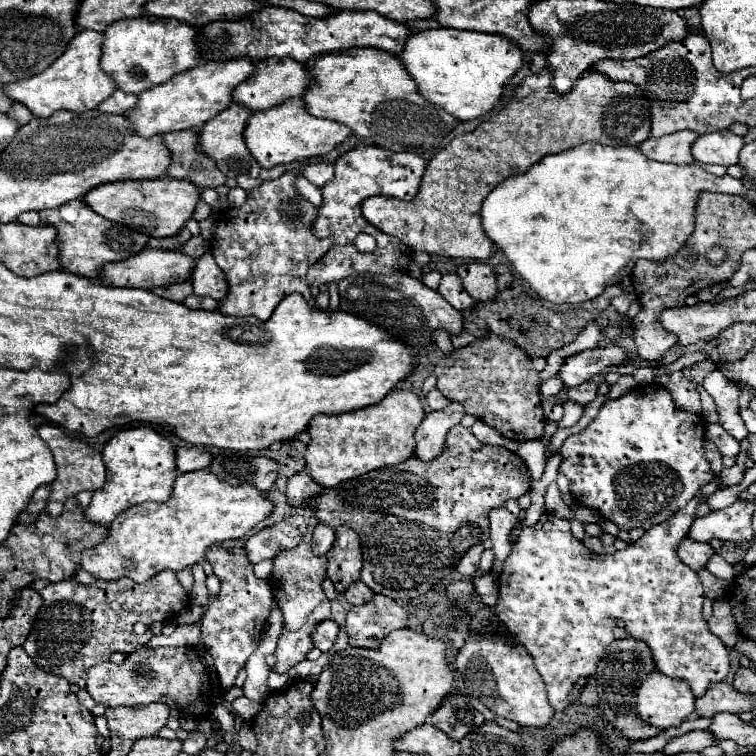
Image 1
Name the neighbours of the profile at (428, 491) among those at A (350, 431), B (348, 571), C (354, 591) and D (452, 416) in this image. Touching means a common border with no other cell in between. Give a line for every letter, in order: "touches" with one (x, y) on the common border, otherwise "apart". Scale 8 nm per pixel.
A: touches (368, 472)
B: touches (358, 535)
C: touches (369, 587)
D: touches (443, 449)

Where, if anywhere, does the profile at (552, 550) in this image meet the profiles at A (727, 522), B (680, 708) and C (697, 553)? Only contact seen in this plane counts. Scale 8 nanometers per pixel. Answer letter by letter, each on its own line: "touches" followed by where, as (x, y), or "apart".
A: touches (690, 526)
B: touches (678, 679)
C: touches (681, 559)

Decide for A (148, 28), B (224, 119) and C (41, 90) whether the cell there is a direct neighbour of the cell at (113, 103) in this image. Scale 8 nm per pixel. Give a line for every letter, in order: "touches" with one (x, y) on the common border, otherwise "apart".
A: touches (127, 92)
B: apart
C: touches (106, 98)

